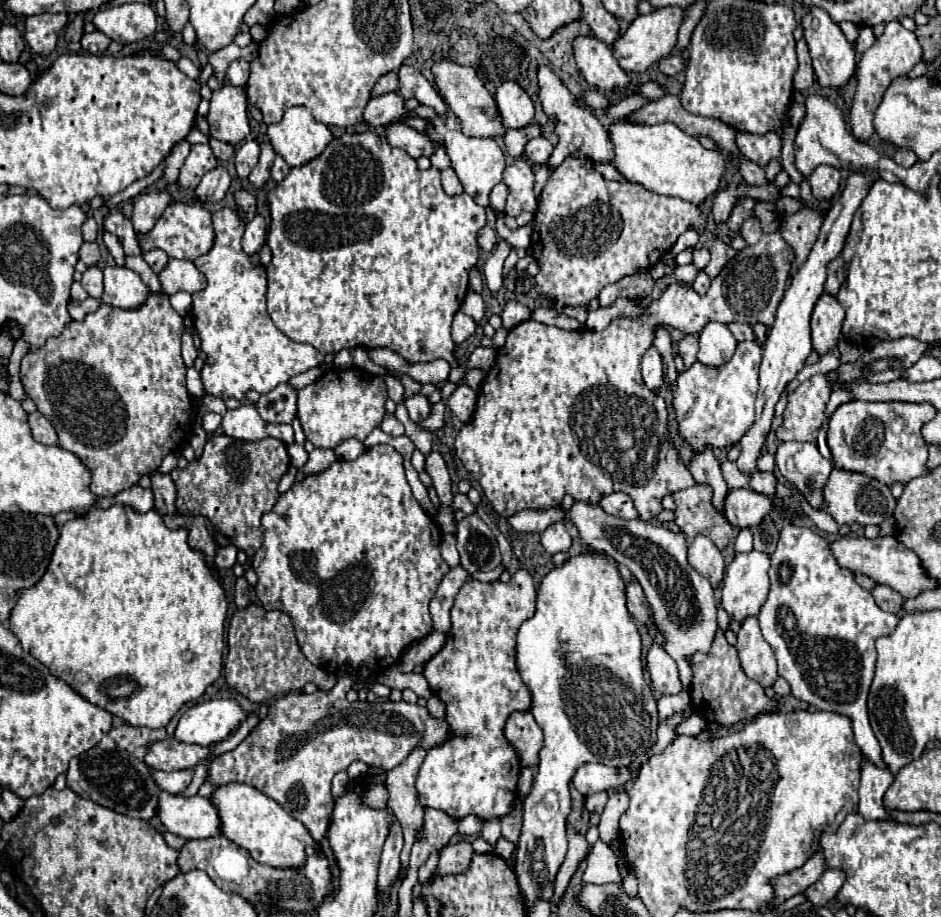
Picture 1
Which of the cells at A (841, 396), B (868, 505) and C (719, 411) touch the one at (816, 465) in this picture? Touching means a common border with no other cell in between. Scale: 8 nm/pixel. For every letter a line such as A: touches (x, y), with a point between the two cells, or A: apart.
A: apart
B: touches (824, 488)
C: apart

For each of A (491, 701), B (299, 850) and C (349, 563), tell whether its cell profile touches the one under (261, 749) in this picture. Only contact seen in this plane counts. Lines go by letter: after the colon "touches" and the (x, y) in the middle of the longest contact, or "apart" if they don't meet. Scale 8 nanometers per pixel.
A: touches (446, 738)
B: touches (275, 802)
C: touches (345, 666)

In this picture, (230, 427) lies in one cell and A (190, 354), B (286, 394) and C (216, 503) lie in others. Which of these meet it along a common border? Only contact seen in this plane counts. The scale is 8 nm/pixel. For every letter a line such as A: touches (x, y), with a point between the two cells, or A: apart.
A: apart
B: touches (266, 420)
C: touches (256, 440)

